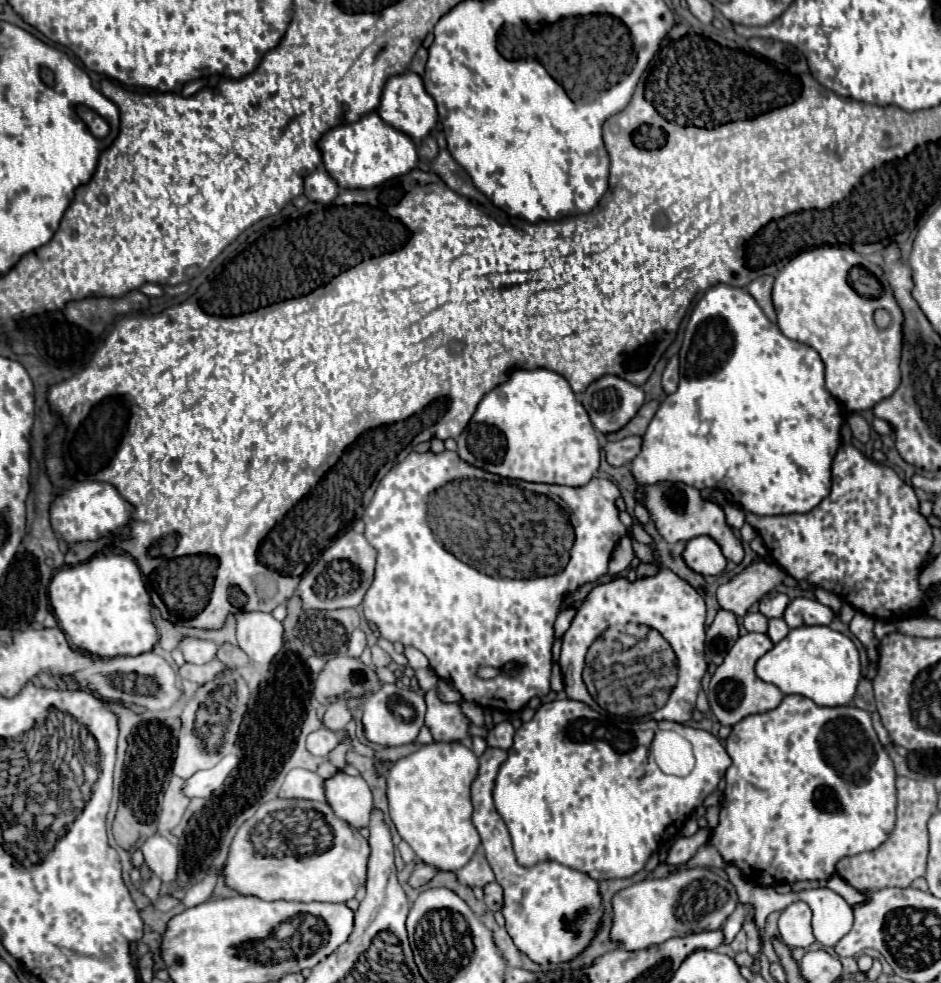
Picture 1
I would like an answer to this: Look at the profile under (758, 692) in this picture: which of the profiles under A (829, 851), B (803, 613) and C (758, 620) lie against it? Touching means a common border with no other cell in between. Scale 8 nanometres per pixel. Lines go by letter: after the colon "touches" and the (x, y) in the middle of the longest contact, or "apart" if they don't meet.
A: touches (759, 713)
B: apart
C: touches (754, 632)

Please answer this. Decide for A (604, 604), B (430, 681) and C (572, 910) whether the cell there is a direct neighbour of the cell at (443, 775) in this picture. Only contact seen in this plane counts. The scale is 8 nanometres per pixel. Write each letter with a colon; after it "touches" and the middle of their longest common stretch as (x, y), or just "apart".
A: apart
B: apart
C: touches (472, 805)

